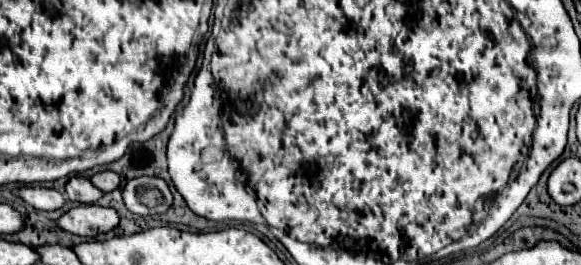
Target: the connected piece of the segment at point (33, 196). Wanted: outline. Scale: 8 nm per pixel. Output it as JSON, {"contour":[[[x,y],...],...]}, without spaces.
{"contour":[[[21,187],[19,189],[19,197],[23,201],[27,201],[29,205],[33,205],[35,209],[43,209],[43,211],[55,211],[61,209],[65,205],[65,197],[55,191],[55,189],[47,189],[47,187]]]}

